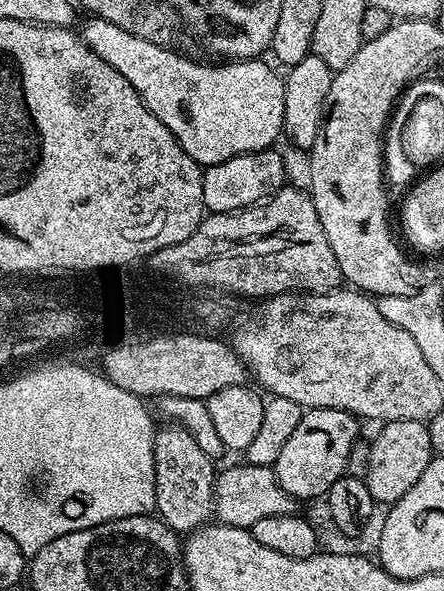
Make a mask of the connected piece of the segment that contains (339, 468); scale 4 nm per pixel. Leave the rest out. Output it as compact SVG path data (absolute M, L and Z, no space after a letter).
M310 409L298 423L294 435L282 447L274 466L278 483L291 497L323 498L334 482L345 476L348 460L352 457L352 444L360 433L361 422L353 413L341 409Z

